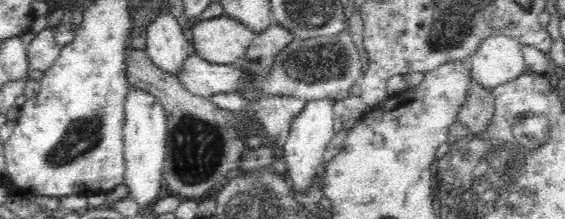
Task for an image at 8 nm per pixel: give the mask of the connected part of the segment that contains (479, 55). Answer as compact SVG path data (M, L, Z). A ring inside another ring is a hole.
M491 35L468 60L475 81L488 90L511 82L525 72L522 46L505 35Z

